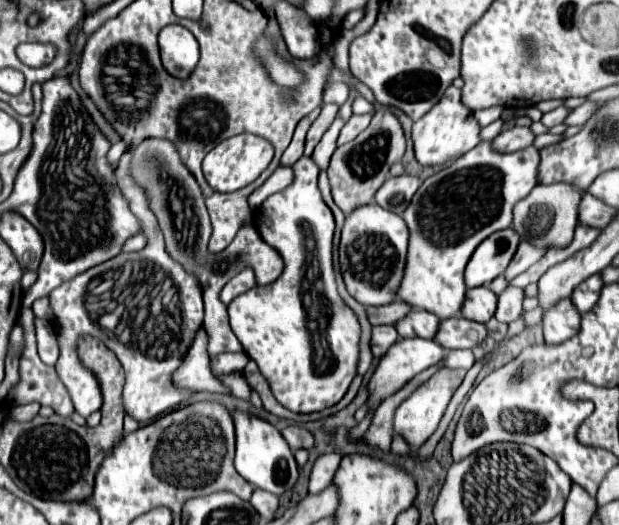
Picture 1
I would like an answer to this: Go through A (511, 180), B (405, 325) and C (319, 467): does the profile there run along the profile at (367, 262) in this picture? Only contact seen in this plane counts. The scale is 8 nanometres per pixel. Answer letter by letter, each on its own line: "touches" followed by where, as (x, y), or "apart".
A: touches (406, 253)
B: apart
C: apart

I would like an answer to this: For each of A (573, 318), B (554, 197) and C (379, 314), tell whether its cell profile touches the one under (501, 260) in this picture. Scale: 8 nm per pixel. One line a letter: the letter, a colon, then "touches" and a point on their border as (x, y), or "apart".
A: apart
B: touches (516, 233)
C: apart

